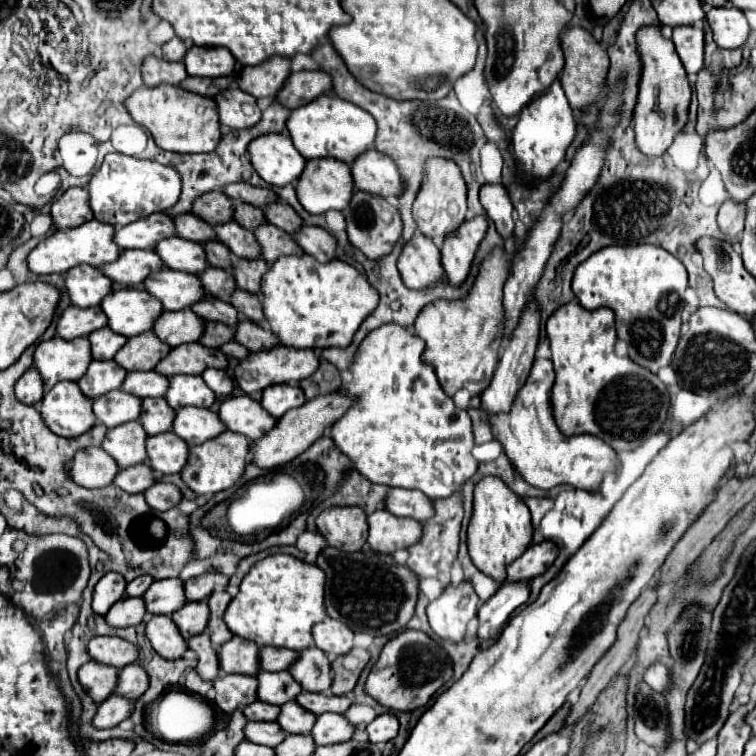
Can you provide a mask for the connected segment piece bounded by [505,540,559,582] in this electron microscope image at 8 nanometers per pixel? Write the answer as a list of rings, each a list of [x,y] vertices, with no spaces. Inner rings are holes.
[[[549,540],[529,546],[515,562],[507,566],[505,582],[529,582],[531,578],[543,574],[547,566],[553,564],[557,552],[557,546]]]

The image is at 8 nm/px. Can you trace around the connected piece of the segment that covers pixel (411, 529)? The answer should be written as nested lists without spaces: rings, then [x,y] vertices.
[[[375,510],[367,516],[369,538],[367,544],[381,554],[391,554],[407,548],[421,538],[421,524],[413,518],[397,518],[387,510]]]

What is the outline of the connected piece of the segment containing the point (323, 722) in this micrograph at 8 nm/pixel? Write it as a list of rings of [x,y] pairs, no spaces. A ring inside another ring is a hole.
[[[333,712],[319,714],[311,730],[315,744],[325,744],[325,746],[345,742],[353,734],[355,734],[355,728],[341,714],[333,714]]]

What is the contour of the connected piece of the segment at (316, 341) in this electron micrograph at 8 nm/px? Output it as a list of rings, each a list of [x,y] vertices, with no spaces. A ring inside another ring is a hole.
[[[309,254],[301,256],[281,256],[275,260],[261,280],[261,306],[265,316],[265,328],[269,328],[283,346],[291,348],[331,348],[351,344],[353,334],[361,322],[377,308],[379,296],[371,288],[367,278],[343,260],[329,260],[319,264]]]

